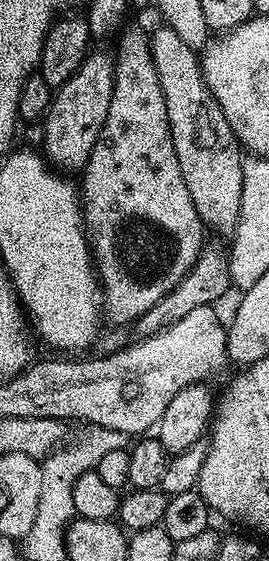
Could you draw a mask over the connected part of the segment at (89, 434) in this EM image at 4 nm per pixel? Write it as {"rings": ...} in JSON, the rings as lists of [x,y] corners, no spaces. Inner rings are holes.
{"rings":[[[84,425],[79,438],[72,437],[62,448],[55,450],[42,459],[41,496],[37,505],[37,516],[33,522],[30,537],[62,539],[71,518],[76,517],[73,508],[73,484],[77,484],[77,476],[87,470],[95,469],[97,460],[105,456],[105,452],[124,449],[128,445],[128,435],[112,430],[103,430],[99,426]],[[75,438],[75,439],[74,439]],[[67,526],[67,527],[66,527]]]}

